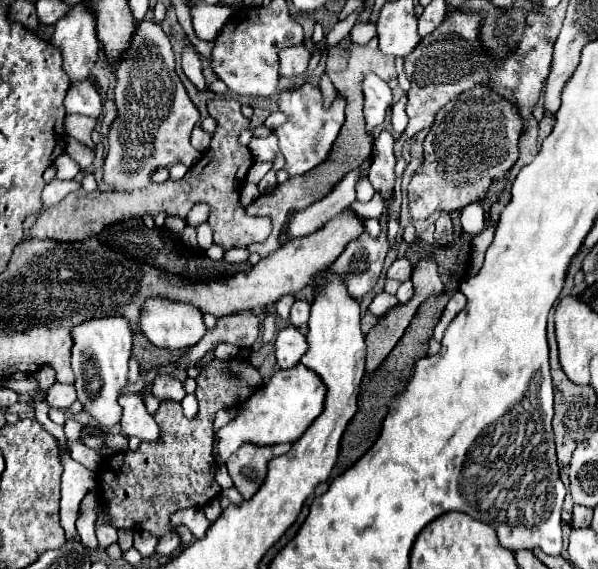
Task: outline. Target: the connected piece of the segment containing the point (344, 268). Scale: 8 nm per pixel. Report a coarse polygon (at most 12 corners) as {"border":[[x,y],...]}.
{"border":[[387,217],[379,237],[363,233],[333,263],[349,295],[361,299],[389,251]]}

